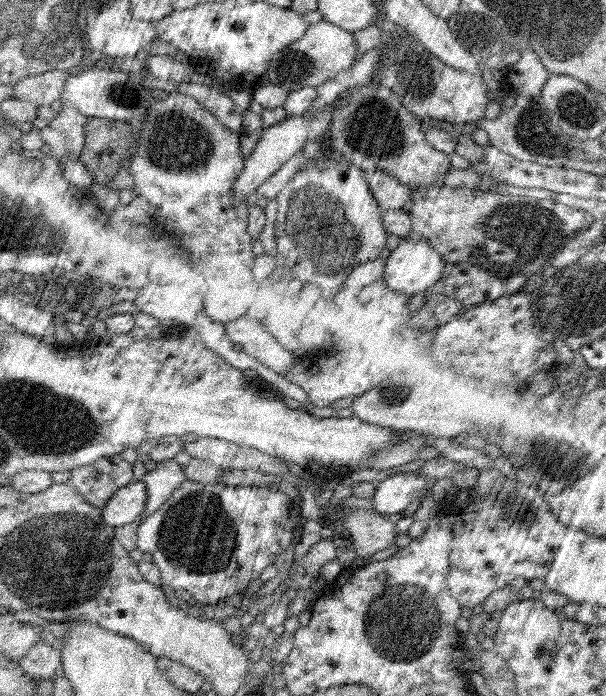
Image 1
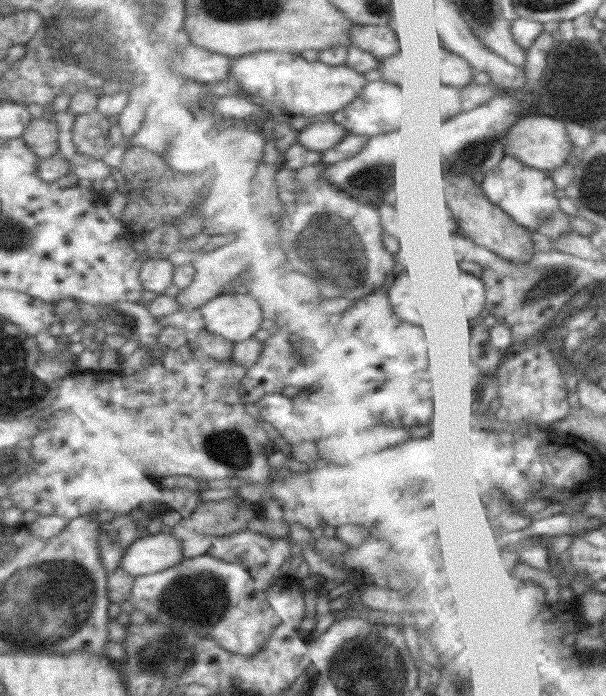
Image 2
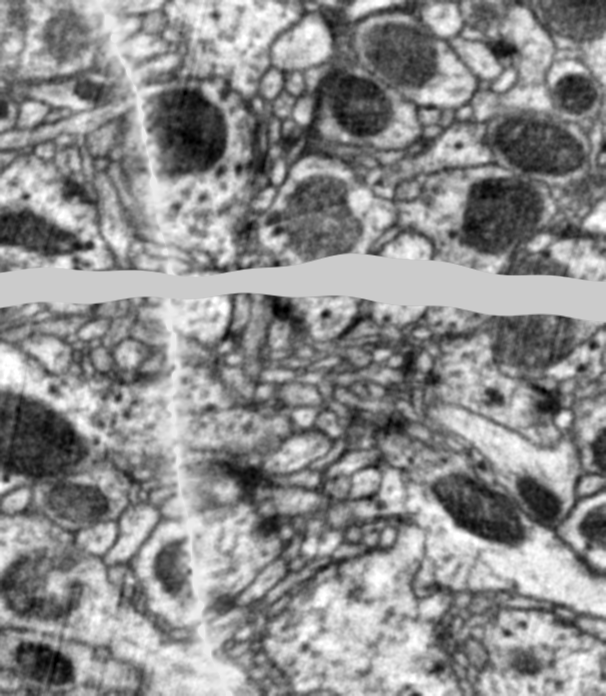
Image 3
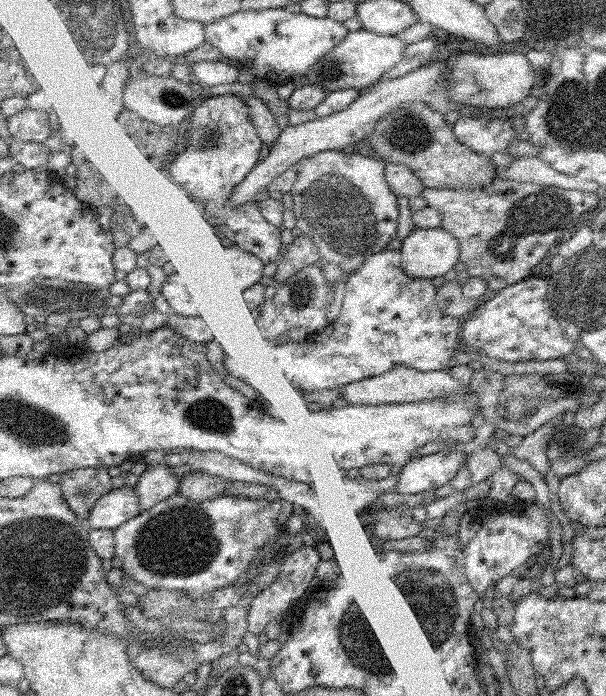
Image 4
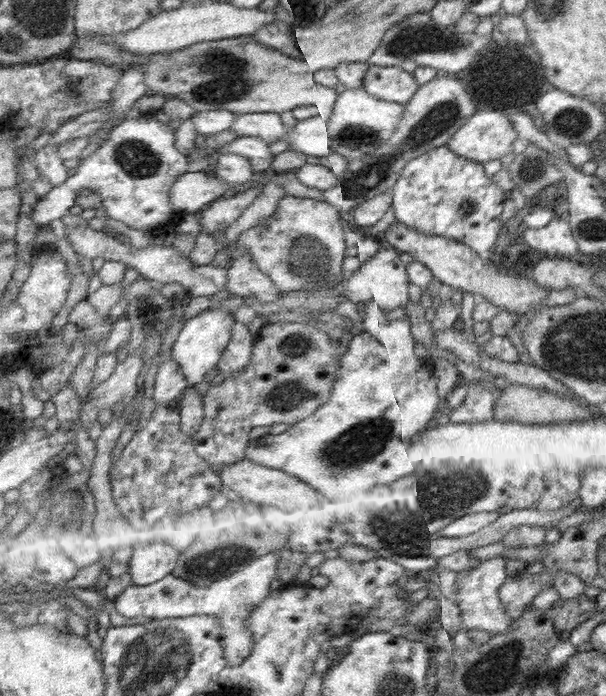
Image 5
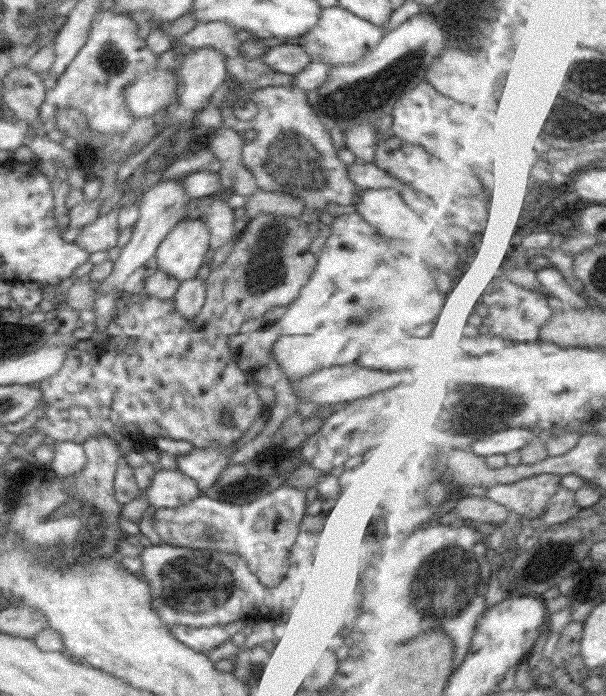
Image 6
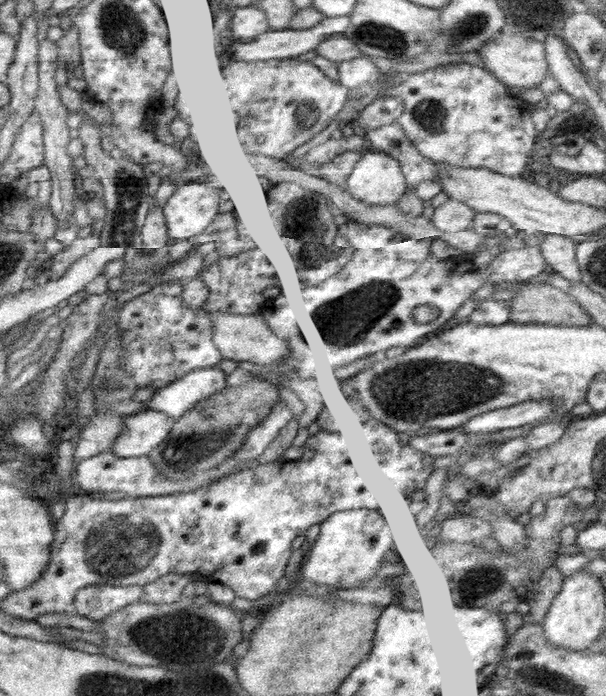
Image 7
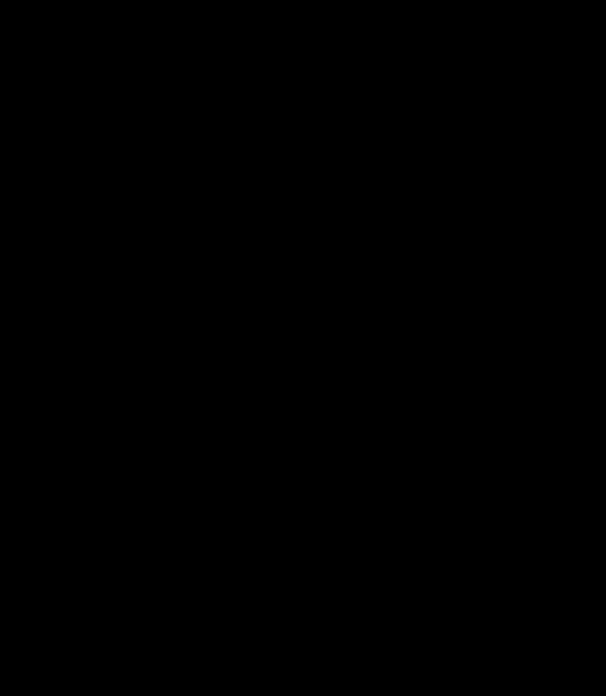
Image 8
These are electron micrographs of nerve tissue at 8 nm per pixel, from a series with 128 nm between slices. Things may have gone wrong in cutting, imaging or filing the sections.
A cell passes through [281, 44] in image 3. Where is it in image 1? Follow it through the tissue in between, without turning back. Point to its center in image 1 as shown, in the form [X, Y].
[328, 50]

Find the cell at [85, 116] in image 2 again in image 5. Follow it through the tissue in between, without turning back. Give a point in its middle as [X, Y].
[51, 167]

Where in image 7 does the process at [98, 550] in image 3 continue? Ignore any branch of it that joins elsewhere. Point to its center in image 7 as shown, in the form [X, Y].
[146, 431]

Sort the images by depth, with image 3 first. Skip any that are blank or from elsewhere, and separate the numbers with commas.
3, 1, 4, 2, 6, 5, 7

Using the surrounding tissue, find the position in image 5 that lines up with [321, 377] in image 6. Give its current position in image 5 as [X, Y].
[277, 480]

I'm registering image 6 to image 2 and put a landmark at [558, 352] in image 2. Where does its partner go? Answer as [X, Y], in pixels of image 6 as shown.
[532, 268]

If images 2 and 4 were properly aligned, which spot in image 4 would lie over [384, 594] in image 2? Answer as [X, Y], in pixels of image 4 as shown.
[423, 526]

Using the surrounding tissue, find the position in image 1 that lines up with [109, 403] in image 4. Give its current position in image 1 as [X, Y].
[127, 396]

